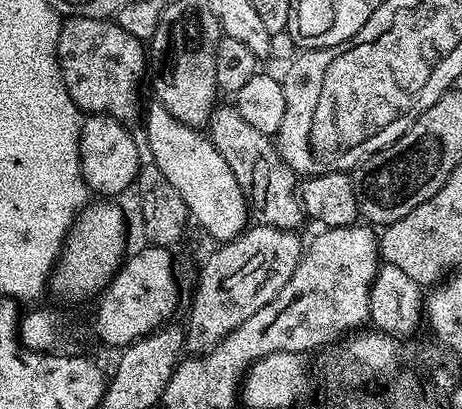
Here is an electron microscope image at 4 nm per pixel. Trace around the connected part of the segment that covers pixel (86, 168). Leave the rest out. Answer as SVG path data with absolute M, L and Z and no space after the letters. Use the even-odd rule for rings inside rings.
M98 114L88 115L86 119L84 119L82 123L80 123L80 126L79 126L79 161L81 162L81 174L85 178L85 182L87 183L88 189L90 189L92 193L100 192L100 194L103 195L100 197L119 198L115 196L121 195L122 192L125 191L126 188L130 186L130 184L132 187L132 185L134 185L136 181L138 181L139 169L141 167L141 159L139 160L139 148L141 152L141 144L140 144L140 141L139 141L139 144L137 141L135 141L134 134L131 133L130 130L127 128L130 128L130 127L128 127L128 125L124 123L124 121L122 120L114 120L112 116L101 116Z

